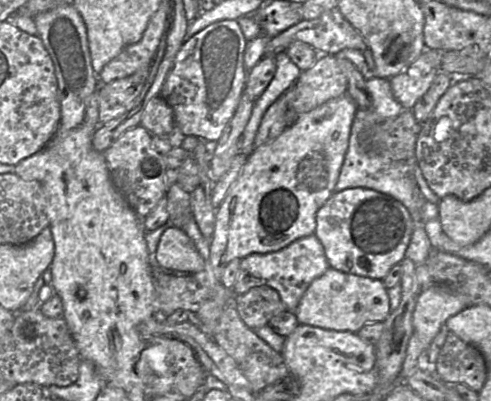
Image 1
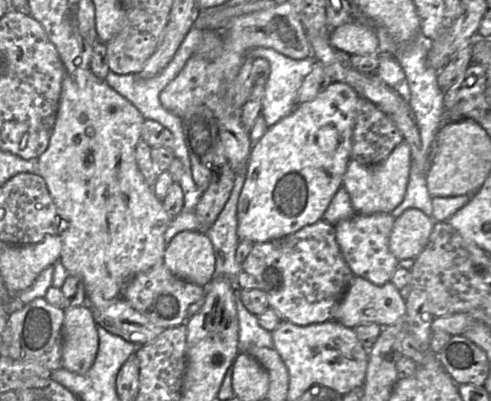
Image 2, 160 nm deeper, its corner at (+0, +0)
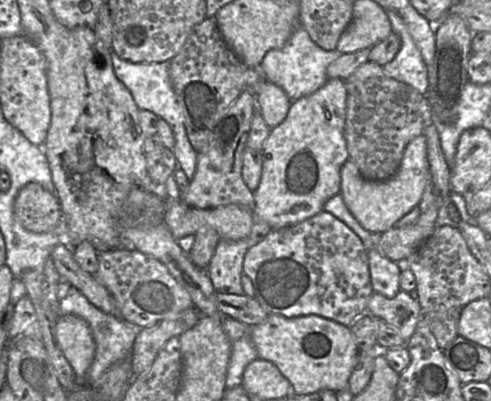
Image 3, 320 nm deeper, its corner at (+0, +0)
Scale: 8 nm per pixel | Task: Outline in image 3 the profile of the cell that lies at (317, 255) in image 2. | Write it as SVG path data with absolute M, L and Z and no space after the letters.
M324 210L294 225L271 229L259 243L247 249L243 274L251 280L254 298L268 315L286 318L318 315L347 327L367 313L367 304L374 292L367 248L344 222Z

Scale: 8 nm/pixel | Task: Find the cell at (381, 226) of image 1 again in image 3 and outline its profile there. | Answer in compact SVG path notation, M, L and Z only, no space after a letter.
M367 248L369 272L374 292L393 298L400 290L401 270L397 263L382 255L376 248Z

